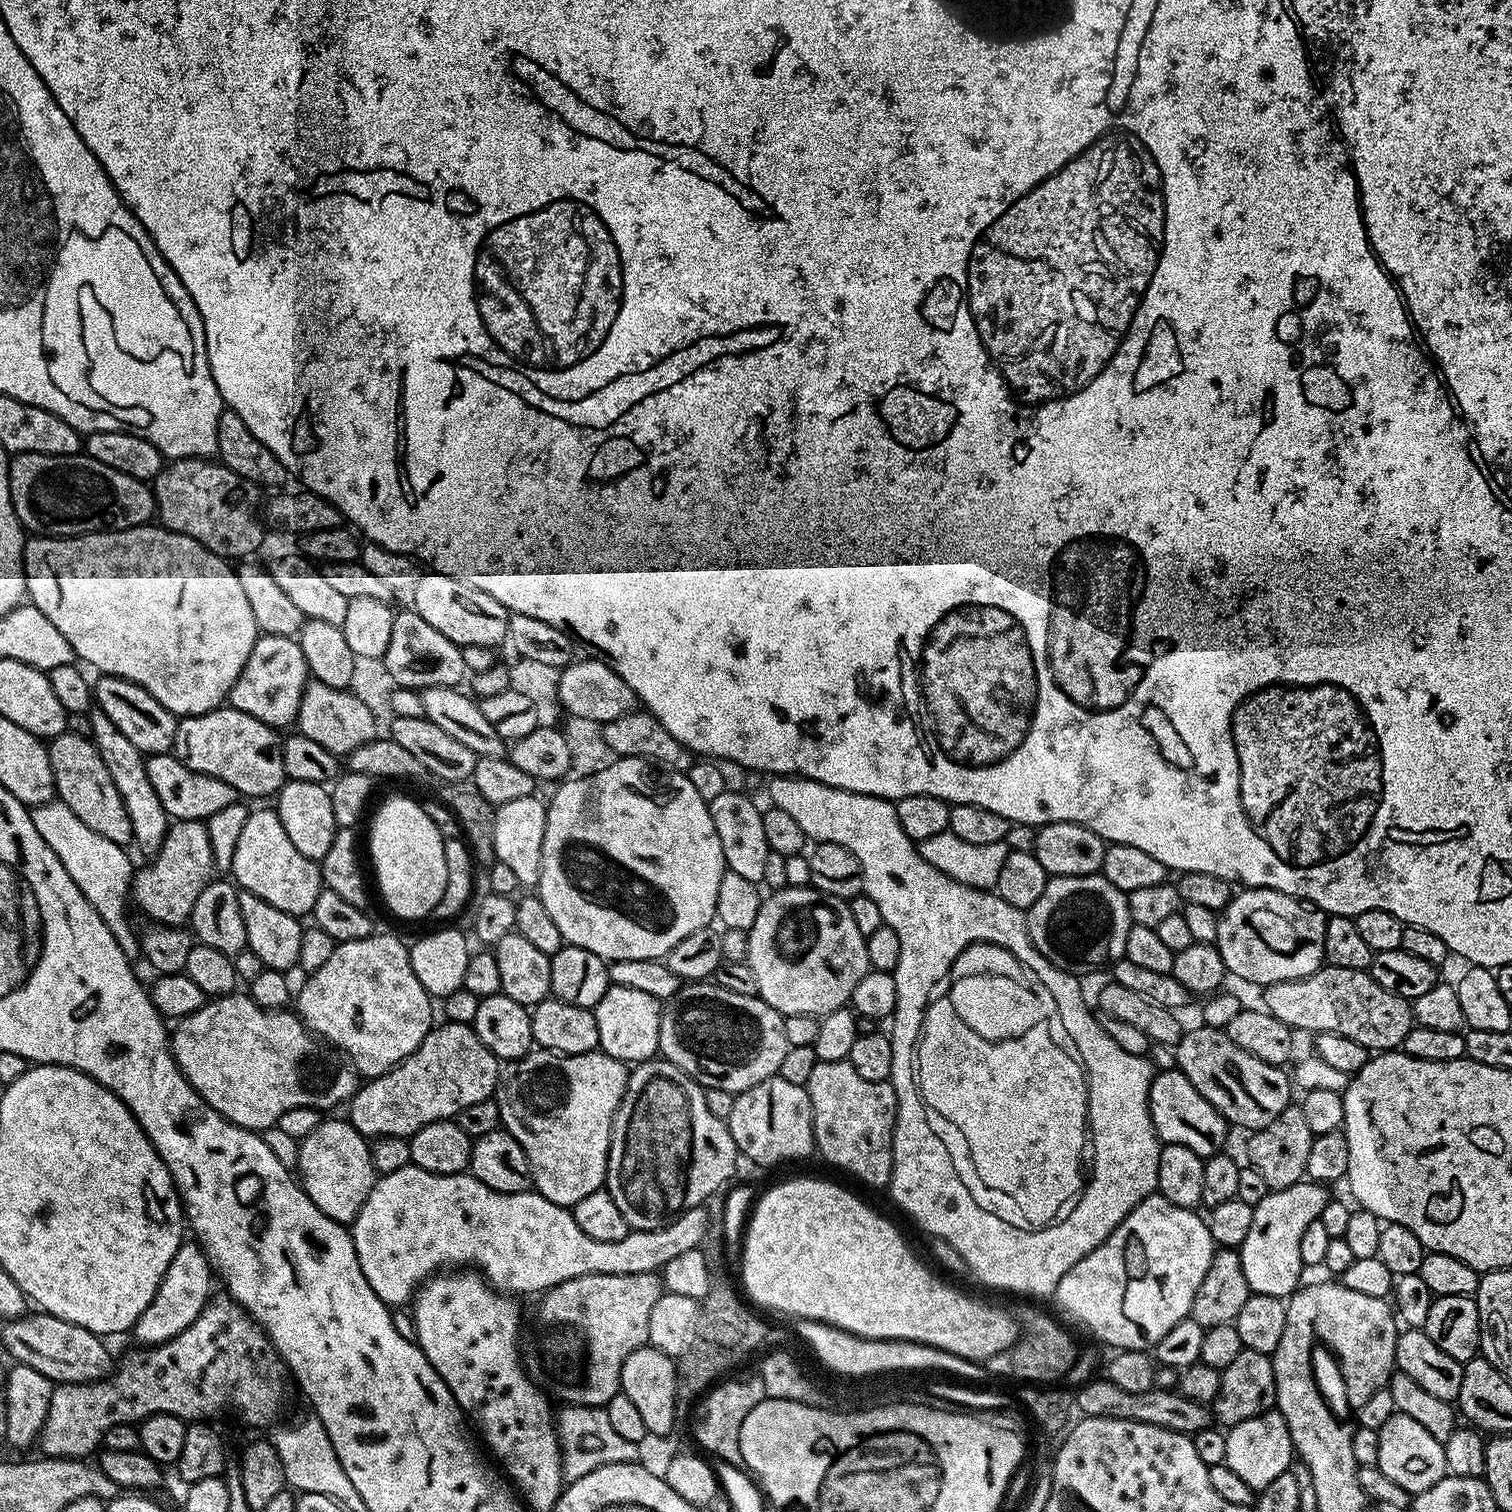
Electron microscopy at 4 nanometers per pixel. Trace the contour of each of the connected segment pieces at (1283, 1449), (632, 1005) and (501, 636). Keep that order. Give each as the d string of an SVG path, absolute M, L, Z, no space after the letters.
M1269 1410L1254 1418L1246 1418L1246 1422L1238 1422L1226 1432L1226 1458L1224 1464L1246 1482L1254 1490L1270 1486L1278 1474L1289 1471L1294 1461L1294 1449L1290 1430L1286 1426L1286 1418L1282 1418L1279 1410Z
M612 984L594 1011L598 1022L599 1051L629 1066L651 1060L659 1053L661 1001L643 990Z
M431 570L425 571L425 576L417 575L415 577L416 585L412 588L412 604L411 607L415 610L418 615L425 622L430 622L430 626L434 626L434 630L438 630L438 634L446 634L446 638L450 638L450 642L454 642L455 644L459 644L461 648L465 648L466 646L484 646L486 648L491 648L493 650L499 649L499 644L502 645L508 639L508 617L510 615L508 609L502 606L502 602L498 602L498 598L490 598L490 594L486 594L482 590L478 590L474 587L473 584L468 584L466 581L459 579L455 576L447 576L446 574L442 574L441 572L433 572Z

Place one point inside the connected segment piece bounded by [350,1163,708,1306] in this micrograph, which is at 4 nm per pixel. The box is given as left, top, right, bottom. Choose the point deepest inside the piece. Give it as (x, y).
(414, 1224)

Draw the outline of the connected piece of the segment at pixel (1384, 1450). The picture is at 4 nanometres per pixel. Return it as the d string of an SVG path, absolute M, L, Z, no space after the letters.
M1401 1412L1390 1417L1378 1429L1378 1458L1375 1467L1410 1494L1430 1490L1430 1486L1442 1479L1448 1470L1441 1440L1429 1434L1420 1423L1414 1422L1414 1418L1406 1418L1406 1414Z

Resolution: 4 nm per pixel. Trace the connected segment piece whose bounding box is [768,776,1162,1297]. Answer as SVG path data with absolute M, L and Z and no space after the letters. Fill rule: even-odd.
M772 776L769 781L768 796L772 799L769 801L775 807L786 810L786 814L792 815L798 822L798 826L802 826L804 835L809 841L821 844L834 842L838 846L846 846L846 850L850 850L854 854L854 858L858 858L858 862L862 862L862 874L864 875L863 895L874 898L874 903L878 905L878 910L882 910L884 923L892 927L894 934L898 934L898 942L902 946L902 958L898 958L898 966L894 973L896 985L898 986L898 1002L896 1003L896 1011L890 1017L890 1025L892 1024L890 1035L894 1046L894 1070L892 1071L890 1083L896 1087L896 1129L892 1135L892 1183L890 1185L890 1193L892 1192L893 1198L896 1199L897 1206L914 1223L921 1224L929 1232L929 1237L944 1239L950 1246L954 1246L955 1250L958 1250L958 1254L967 1262L968 1272L971 1275L976 1275L986 1287L1005 1288L1008 1292L1021 1292L1024 1296L1051 1297L1055 1293L1060 1279L1078 1262L1082 1262L1082 1258L1086 1258L1086 1254L1094 1251L1142 1201L1157 1191L1158 1158L1160 1157L1162 1141L1156 1136L1156 1131L1150 1118L1150 1110L1148 1109L1148 1095L1150 1094L1150 1086L1154 1075L1154 1065L1151 1059L1148 1056L1135 1056L1134 1054L1126 1054L1126 1050L1118 1050L1118 1046L1112 1041L1110 1034L1106 1034L1106 1030L1102 1030L1102 1026L1096 1021L1096 1012L1093 1011L1090 1004L1090 1009L1088 1009L1088 1004L1084 1001L1084 992L1080 989L1079 982L1076 981L1077 977L1073 973L1064 972L1060 968L1056 968L1032 945L1032 939L1028 936L1028 921L1021 909L1010 906L1010 902L1006 902L1001 896L996 895L995 891L971 888L946 874L942 874L942 870L930 866L930 862L926 862L926 858L922 858L919 847L906 834L906 830L902 830L902 826L898 822L896 805L893 801L884 800L880 796L867 796L857 792L847 792L841 788L831 788L825 784L820 784L816 780L806 780L798 776Z

